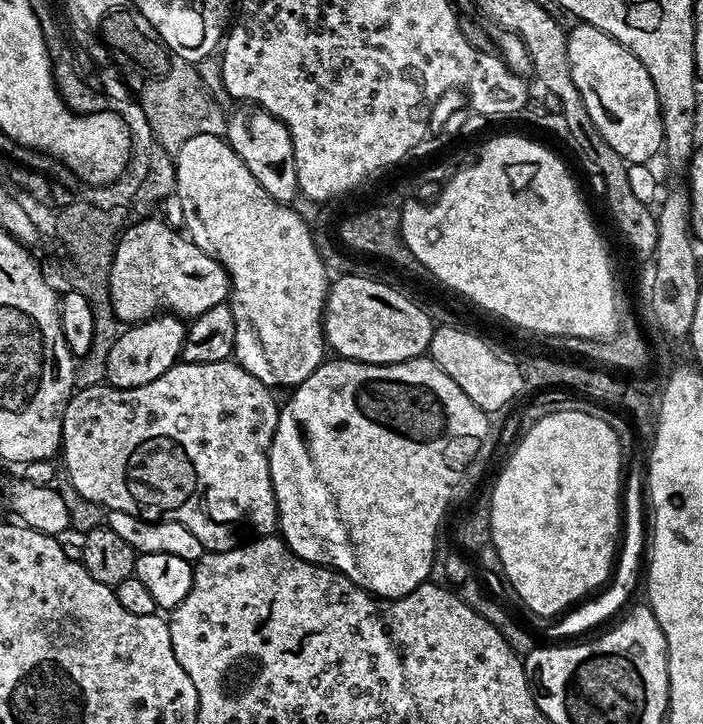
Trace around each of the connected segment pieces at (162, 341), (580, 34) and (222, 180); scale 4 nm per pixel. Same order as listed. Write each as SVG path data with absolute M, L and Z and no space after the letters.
M161 314L125 327L110 349L106 362L107 383L116 388L133 388L146 386L146 382L154 382L154 378L166 374L180 360L185 331L185 321L175 314Z
M580 22L576 29L568 32L566 54L570 58L570 74L574 77L574 84L582 94L582 102L586 102L586 110L590 118L594 118L594 126L618 150L620 160L628 164L648 164L656 151L664 148L664 123L660 117L660 99L656 96L656 87L642 62L629 48L622 46L610 34L598 30L594 26Z
M198 134L191 137L178 151L176 162L176 188L175 196L180 200L182 214L184 215L184 228L187 235L199 246L208 256L212 256L228 272L230 281L230 303L232 313L234 314L234 346L236 351L234 359L236 363L241 364L254 378L258 378L262 383L269 386L275 386L277 389L291 389L293 386L302 383L314 370L325 363L326 343L324 337L324 306L327 302L330 277L324 269L324 260L320 257L320 252L316 249L316 244L312 241L313 230L310 224L304 221L295 213L293 208L287 203L270 198L262 186L258 186L258 178L250 174L246 162L238 158L238 154L228 145L224 136L211 136L210 134Z

